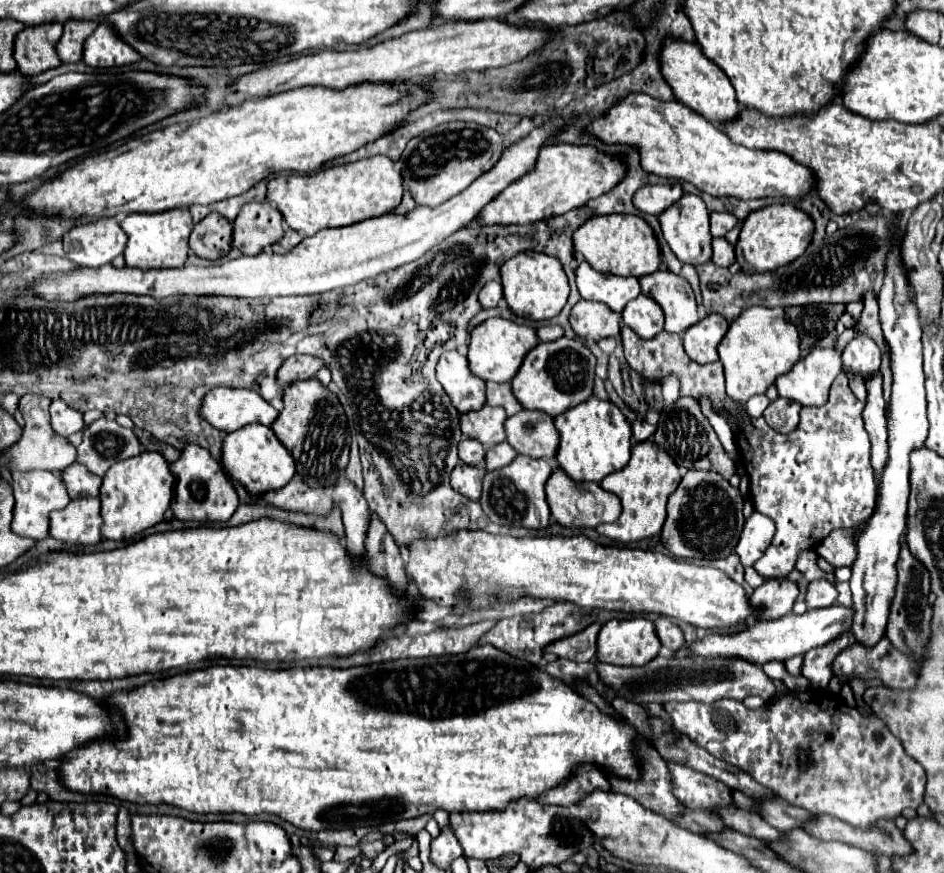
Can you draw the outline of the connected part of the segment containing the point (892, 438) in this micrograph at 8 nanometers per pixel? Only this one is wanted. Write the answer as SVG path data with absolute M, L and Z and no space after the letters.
M893 250L887 258L887 272L883 280L883 288L879 292L879 318L883 326L885 340L891 346L891 370L893 370L893 388L891 388L891 398L887 404L887 444L889 444L889 458L883 468L879 488L877 488L877 506L873 516L865 522L859 542L857 542L857 562L851 566L853 576L849 580L851 592L853 592L853 608L857 608L857 622L853 622L853 634L857 642L865 642L865 646L875 646L881 636L885 634L885 624L889 616L889 602L893 598L893 586L897 580L897 570L895 562L899 558L899 538L905 530L905 514L907 514L907 498L909 498L909 454L925 444L927 438L927 402L925 402L925 388L923 388L923 344L921 344L921 324L917 322L917 308L913 306L913 294L909 290L909 282L905 278L905 268L901 266L899 250Z

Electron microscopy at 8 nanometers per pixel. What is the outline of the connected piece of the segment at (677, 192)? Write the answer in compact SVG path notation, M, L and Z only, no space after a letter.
M679 182L675 184L655 184L655 186L643 186L637 190L637 198L633 198L633 204L645 212L659 216L669 206L673 206L683 196L683 188Z

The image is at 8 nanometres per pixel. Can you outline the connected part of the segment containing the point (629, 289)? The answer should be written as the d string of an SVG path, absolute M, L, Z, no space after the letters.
M581 262L575 270L579 294L585 300L607 304L613 312L623 312L625 304L639 296L639 280L635 277L601 274L587 262Z

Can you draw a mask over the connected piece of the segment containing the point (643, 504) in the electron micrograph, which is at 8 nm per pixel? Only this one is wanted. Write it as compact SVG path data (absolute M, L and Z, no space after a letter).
M653 440L635 444L631 448L629 464L619 472L609 474L601 482L603 490L609 490L621 498L623 512L617 520L619 526L597 526L595 530L601 536L607 536L617 542L635 542L635 540L651 538L651 536L659 534L661 526L665 522L667 498L671 492L675 492L679 482L681 482L681 474L679 474L677 464L669 458L669 454L665 454L665 450L661 450L661 446L657 446Z

